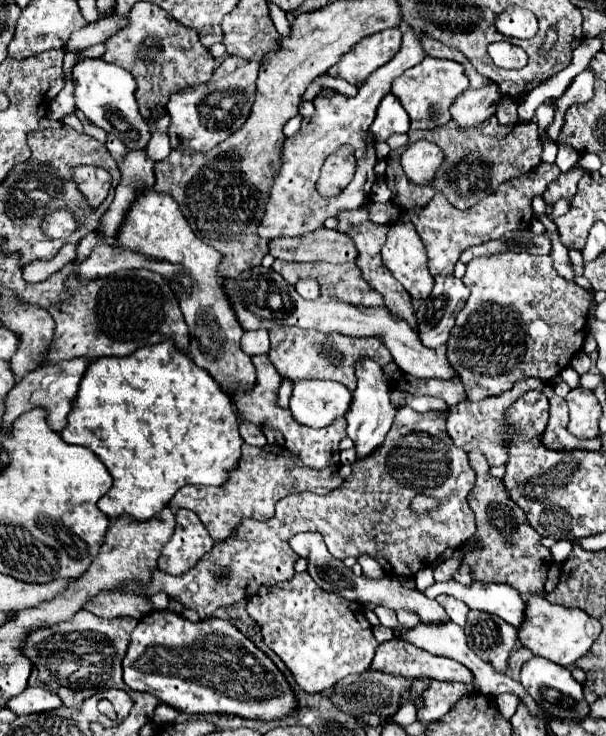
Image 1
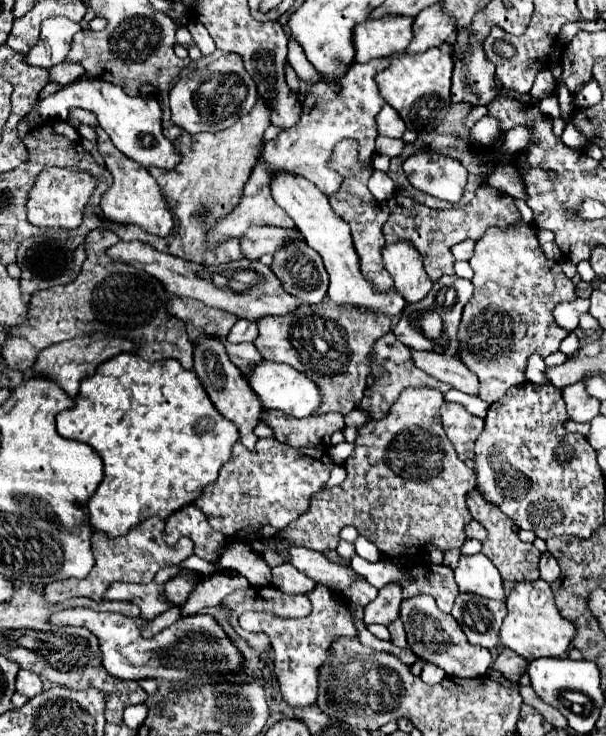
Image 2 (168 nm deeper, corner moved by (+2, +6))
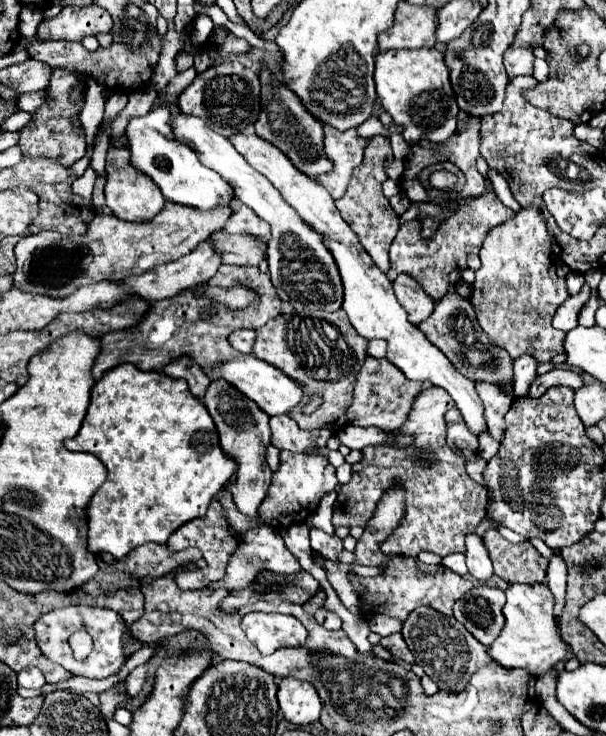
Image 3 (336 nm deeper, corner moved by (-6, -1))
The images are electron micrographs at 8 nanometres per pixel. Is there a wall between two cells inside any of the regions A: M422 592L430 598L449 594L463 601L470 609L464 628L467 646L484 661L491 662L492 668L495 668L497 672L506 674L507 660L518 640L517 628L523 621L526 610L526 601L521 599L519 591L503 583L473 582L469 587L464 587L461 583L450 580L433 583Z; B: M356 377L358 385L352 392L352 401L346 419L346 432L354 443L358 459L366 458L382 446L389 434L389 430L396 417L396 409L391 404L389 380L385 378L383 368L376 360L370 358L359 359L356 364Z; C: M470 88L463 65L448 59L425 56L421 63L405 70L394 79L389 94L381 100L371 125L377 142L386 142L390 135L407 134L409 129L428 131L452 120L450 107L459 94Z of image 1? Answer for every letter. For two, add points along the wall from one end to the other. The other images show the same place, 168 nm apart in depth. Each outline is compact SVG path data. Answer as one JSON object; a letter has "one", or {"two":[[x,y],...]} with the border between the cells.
{"A":{"two":[[470,610],[482,610],[497,614],[516,628]]},"B":"one","C":{"two":[[389,92],[398,100],[407,113],[410,127]]}}

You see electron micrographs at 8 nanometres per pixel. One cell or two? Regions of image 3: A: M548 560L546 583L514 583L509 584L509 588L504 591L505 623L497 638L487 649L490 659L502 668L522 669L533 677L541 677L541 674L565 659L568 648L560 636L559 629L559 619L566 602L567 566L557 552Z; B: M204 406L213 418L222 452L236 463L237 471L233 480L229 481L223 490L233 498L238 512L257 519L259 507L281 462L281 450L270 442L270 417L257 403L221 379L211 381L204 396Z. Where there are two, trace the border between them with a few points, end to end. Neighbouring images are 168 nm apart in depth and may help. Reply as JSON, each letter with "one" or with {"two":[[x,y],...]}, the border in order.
{"A":{"two":[[546,583],[553,596],[553,616],[558,624]]},"B":{"two":[[270,445],[264,450],[264,456],[268,468],[273,474]]}}

